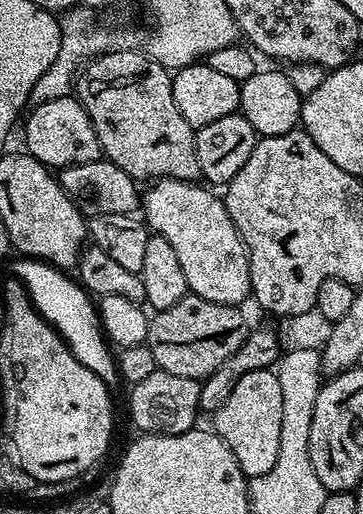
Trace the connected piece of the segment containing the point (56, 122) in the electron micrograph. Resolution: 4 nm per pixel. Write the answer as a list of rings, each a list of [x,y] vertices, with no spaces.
[[[73,95],[39,103],[38,108],[26,120],[25,151],[39,162],[54,170],[69,168],[72,164],[92,162],[102,156],[102,147],[96,138],[96,130],[84,110],[84,106]]]

